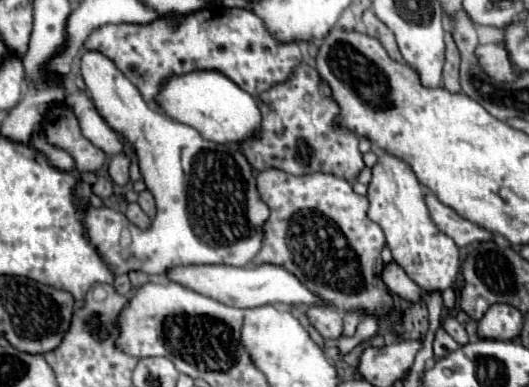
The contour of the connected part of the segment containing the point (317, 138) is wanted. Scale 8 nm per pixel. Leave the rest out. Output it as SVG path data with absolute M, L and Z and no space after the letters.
M301 63L299 71L295 71L287 83L271 87L257 97L257 103L263 115L263 133L259 139L251 139L241 147L243 155L251 159L253 169L263 171L275 167L293 175L321 171L339 175L349 183L357 181L357 175L363 169L363 159L357 149L357 135L337 123L339 105L327 83L319 77L317 69Z

